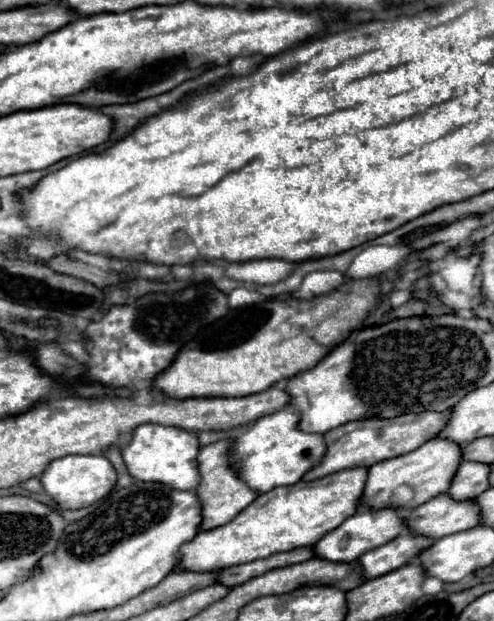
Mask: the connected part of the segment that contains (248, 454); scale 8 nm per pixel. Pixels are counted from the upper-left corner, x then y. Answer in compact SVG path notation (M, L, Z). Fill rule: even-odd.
M290 405L282 411L262 417L246 429L244 435L236 439L232 451L232 465L238 467L240 477L248 483L250 489L266 493L280 485L298 483L310 469L320 465L324 459L324 435L322 433L304 433L300 427L300 413Z

